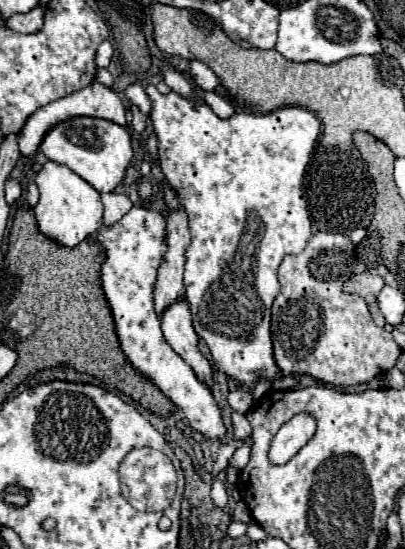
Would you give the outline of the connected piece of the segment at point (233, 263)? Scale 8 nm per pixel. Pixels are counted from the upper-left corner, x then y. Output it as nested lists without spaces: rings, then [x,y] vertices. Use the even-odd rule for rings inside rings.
[[[146,86],[146,92],[154,102],[152,124],[160,140],[160,168],[190,220],[192,244],[186,250],[184,286],[194,328],[206,340],[220,372],[242,384],[252,384],[260,376],[274,378],[278,368],[270,338],[270,308],[280,292],[278,266],[282,258],[302,252],[312,236],[302,178],[320,136],[320,120],[300,106],[286,106],[268,114],[242,112],[222,120],[208,104],[194,104],[176,92],[160,94],[154,86]]]

